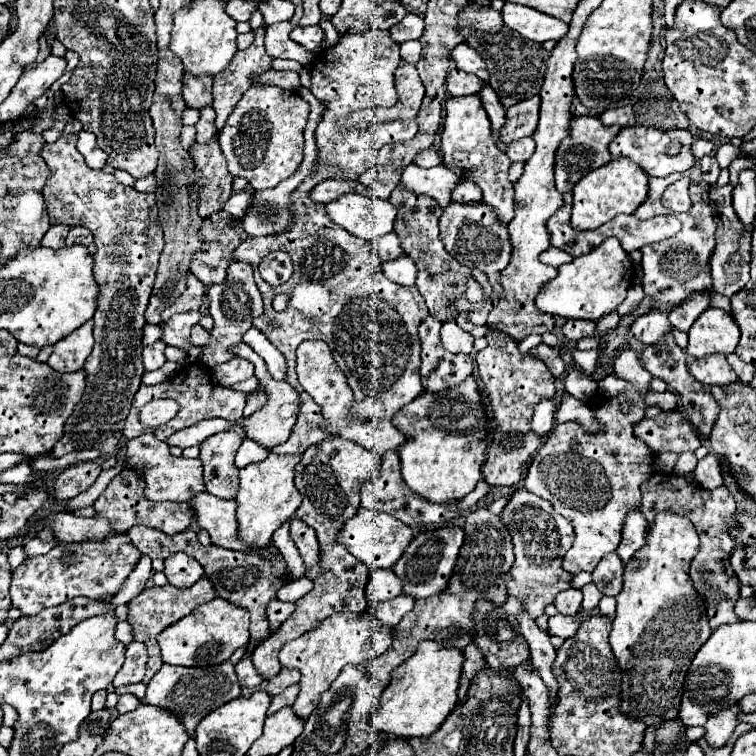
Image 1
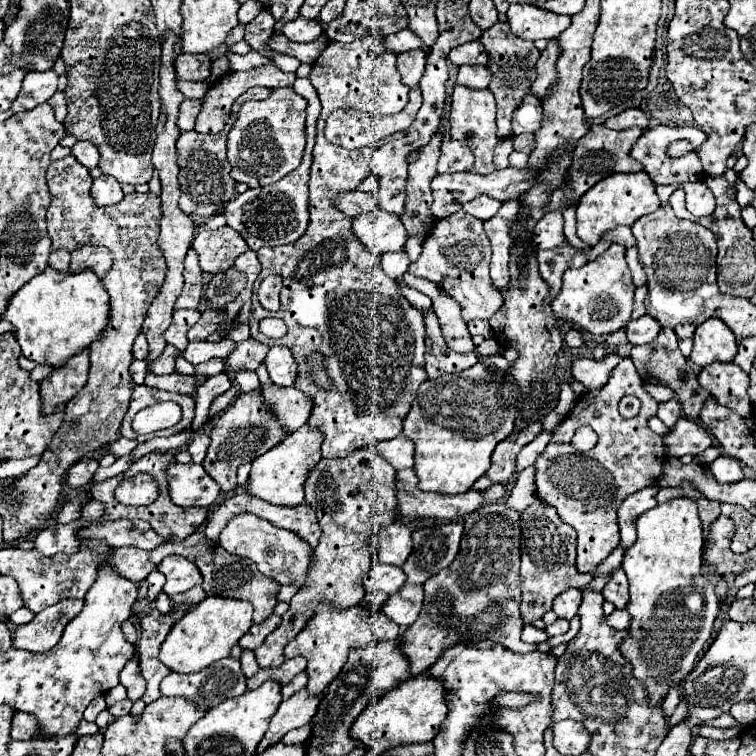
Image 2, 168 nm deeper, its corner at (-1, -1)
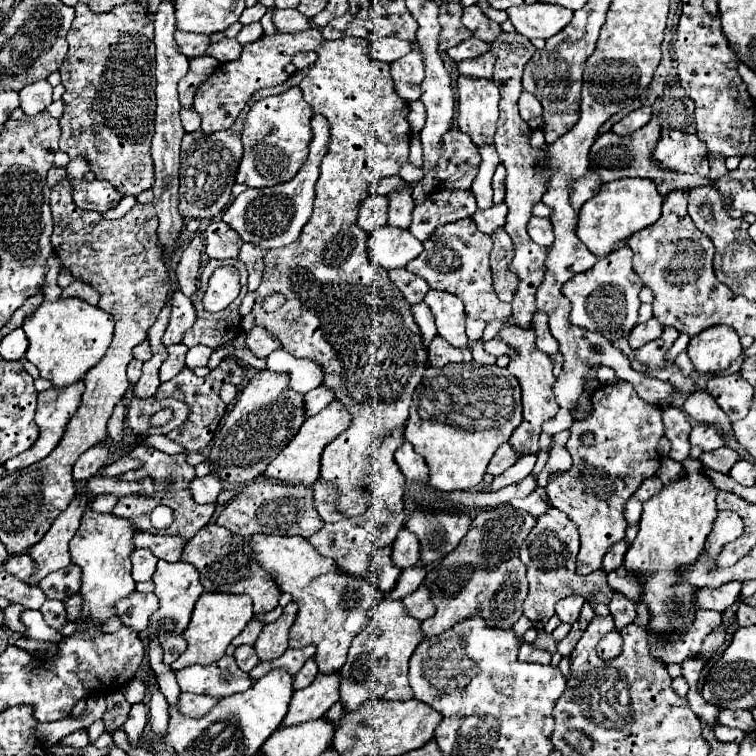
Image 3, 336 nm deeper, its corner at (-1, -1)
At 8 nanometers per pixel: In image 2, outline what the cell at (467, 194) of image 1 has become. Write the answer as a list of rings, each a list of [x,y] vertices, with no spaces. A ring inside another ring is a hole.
[[[481,195],[479,199],[473,199],[471,203],[467,203],[467,205],[463,207],[463,211],[465,211],[465,213],[471,213],[473,217],[477,217],[477,219],[481,219],[481,221],[487,221],[487,219],[491,219],[491,217],[499,211],[501,205],[503,205],[503,203],[499,203],[497,199],[491,199],[491,197],[487,197],[487,195]]]

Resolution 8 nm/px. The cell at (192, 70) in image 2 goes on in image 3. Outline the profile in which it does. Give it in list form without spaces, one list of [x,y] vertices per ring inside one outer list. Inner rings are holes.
[[[175,33],[175,41],[179,45],[179,53],[183,53],[187,59],[195,59],[205,55],[209,47],[209,37],[207,35],[191,35],[191,33]]]

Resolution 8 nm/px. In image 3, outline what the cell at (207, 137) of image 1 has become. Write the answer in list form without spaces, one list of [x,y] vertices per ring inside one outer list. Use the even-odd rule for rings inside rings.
[[[311,27],[307,31],[289,35],[289,33],[275,33],[275,35],[263,35],[251,45],[243,45],[243,53],[239,59],[221,63],[215,73],[205,81],[203,91],[195,97],[195,111],[201,115],[201,129],[205,133],[215,133],[229,129],[241,109],[245,107],[247,99],[261,87],[279,85],[289,79],[285,73],[285,65],[293,61],[293,57],[301,51],[315,51],[323,45],[323,35],[319,29]]]

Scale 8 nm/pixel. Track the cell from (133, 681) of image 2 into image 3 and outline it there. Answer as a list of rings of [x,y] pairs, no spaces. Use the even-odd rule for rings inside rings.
[[[135,703],[131,705],[131,711],[129,711],[129,719],[125,721],[123,725],[123,731],[129,735],[129,743],[131,745],[137,745],[137,739],[143,731],[147,723],[147,709],[145,709],[145,703]]]

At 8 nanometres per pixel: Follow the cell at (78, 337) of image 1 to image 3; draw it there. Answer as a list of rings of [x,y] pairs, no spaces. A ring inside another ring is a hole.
[[[81,379],[75,381],[75,383],[71,383],[71,385],[67,385],[67,387],[51,387],[51,389],[39,393],[39,403],[37,403],[37,413],[35,413],[35,423],[39,425],[39,431],[41,431],[41,433],[39,433],[39,439],[35,441],[33,447],[29,447],[27,451],[23,451],[23,453],[19,453],[17,457],[9,459],[9,461],[3,465],[3,467],[7,469],[7,473],[13,473],[13,471],[17,471],[17,469],[25,469],[25,467],[29,467],[29,465],[33,465],[33,463],[45,459],[45,457],[57,447],[57,443],[61,441],[61,435],[63,435],[63,429],[65,429],[67,421],[71,419],[71,415],[73,415],[73,413],[77,411],[77,407],[79,407],[81,395],[83,395],[83,381],[81,381]]]

